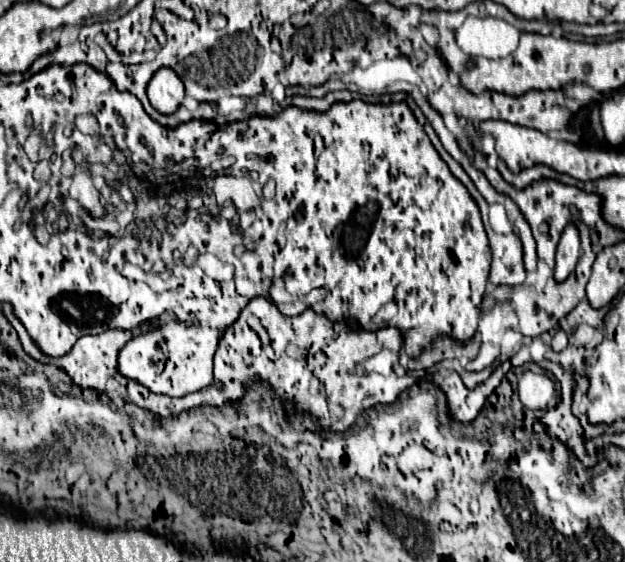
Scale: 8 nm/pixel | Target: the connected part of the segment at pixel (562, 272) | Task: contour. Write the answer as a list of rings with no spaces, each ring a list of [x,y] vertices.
[[[567,226],[561,234],[561,240],[557,244],[557,254],[555,254],[555,270],[553,270],[553,278],[555,282],[563,282],[571,270],[577,264],[579,258],[579,232],[575,230],[575,226]]]

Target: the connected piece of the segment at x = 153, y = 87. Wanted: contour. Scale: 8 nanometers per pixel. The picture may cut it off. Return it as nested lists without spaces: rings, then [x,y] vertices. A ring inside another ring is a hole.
[[[161,68],[151,78],[147,86],[147,96],[149,96],[151,106],[157,112],[173,114],[185,98],[185,88],[179,76],[171,68]]]

